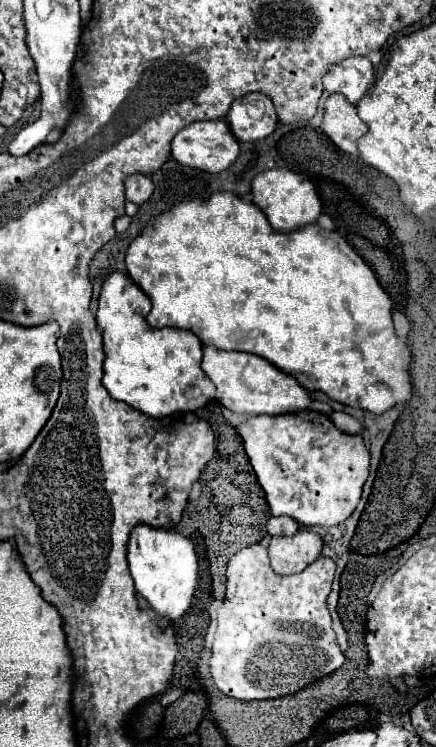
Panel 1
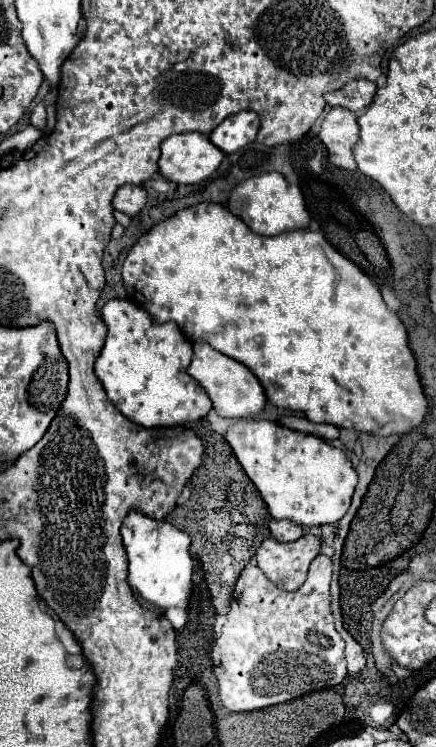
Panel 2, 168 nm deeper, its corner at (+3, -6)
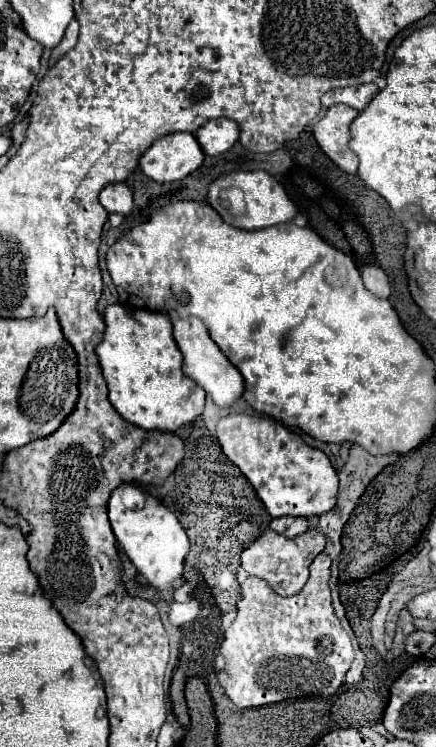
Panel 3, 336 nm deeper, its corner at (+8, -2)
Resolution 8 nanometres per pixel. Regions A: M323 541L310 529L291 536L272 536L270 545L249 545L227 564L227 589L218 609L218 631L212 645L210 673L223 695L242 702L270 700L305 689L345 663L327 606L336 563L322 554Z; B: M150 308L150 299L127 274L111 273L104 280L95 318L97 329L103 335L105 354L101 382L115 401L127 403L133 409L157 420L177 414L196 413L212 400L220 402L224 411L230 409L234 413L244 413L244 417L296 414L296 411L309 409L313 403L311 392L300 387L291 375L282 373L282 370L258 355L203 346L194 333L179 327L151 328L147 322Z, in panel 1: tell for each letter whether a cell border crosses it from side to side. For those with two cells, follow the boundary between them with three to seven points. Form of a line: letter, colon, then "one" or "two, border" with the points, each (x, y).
A: two, border (267, 547), (269, 565), (277, 574), (282, 575), (301, 571), (321, 554)
B: two, border (203, 346), (200, 367), (215, 386), (215, 399)

